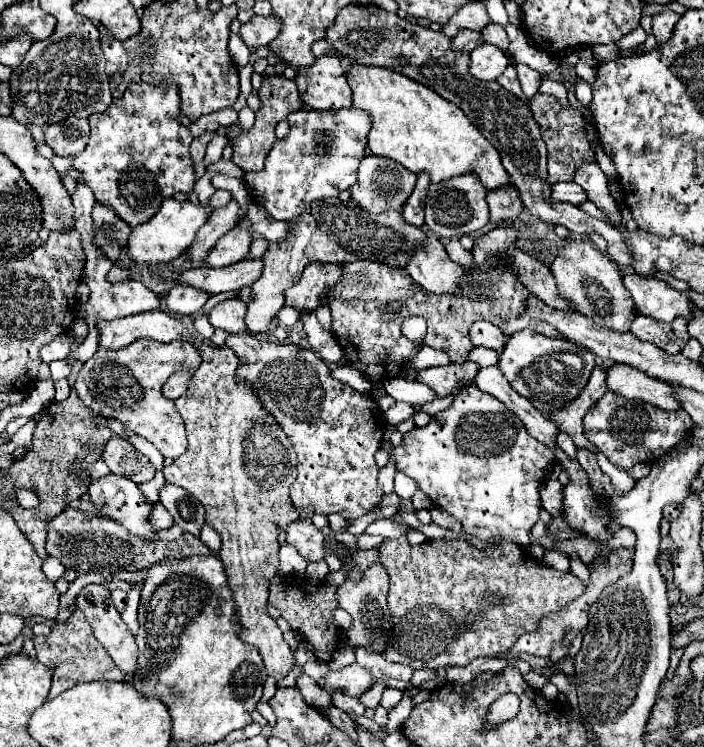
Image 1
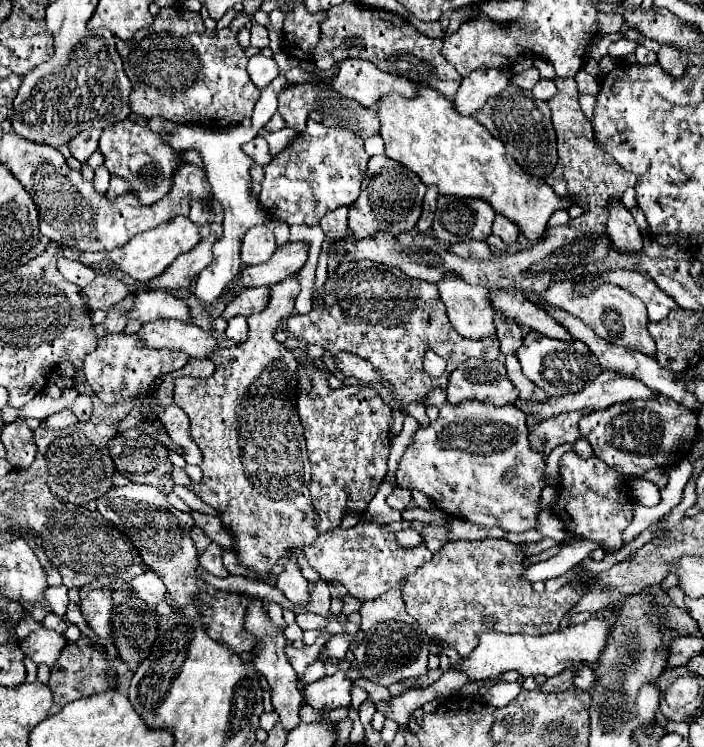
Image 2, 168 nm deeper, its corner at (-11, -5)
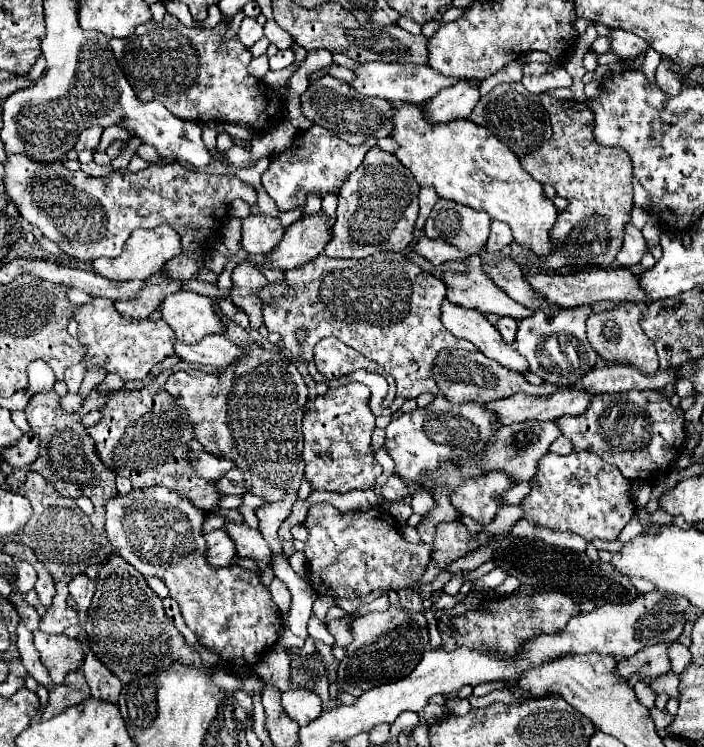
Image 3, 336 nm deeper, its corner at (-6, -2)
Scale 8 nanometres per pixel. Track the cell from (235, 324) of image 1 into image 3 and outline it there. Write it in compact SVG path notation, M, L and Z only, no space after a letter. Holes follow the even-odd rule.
M243 262L233 270L233 288L229 298L237 308L241 308L249 316L251 328L259 328L263 324L263 300L259 298L259 292L267 284L267 278L253 262Z

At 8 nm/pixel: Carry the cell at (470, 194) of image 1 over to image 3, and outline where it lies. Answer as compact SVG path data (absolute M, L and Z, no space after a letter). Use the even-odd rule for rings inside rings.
M441 198L427 218L425 234L433 240L447 240L469 254L479 254L489 238L489 224L487 212Z

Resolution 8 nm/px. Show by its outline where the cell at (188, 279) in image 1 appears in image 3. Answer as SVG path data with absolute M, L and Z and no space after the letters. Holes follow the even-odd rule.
M321 212L315 216L305 216L285 230L285 236L277 248L267 256L265 266L277 270L299 268L323 252L329 236L327 216Z

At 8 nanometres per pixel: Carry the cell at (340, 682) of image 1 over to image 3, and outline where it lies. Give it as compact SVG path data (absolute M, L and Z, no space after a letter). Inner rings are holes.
M295 688L287 690L281 696L281 704L285 712L299 722L299 726L315 720L323 712L323 700L317 692L309 688Z

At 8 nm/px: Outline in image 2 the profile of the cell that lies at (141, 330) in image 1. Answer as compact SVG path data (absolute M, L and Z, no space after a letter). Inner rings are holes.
M160 319L154 323L146 323L140 331L140 341L146 347L166 347L174 351L182 351L188 357L208 359L216 349L218 341L204 329L192 323L180 323L174 319Z

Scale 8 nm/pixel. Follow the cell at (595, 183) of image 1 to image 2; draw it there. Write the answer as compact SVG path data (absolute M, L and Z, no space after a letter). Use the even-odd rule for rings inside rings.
M622 203L610 205L610 217L608 217L608 233L614 243L614 251L620 255L626 255L632 251L642 251L642 233L638 231L630 211Z

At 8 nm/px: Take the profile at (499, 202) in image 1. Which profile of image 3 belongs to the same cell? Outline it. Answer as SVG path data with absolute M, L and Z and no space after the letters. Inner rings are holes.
M493 220L491 222L491 232L489 232L489 240L487 240L485 250L499 252L499 250L505 250L505 246L509 246L511 242L513 242L513 236L511 236L511 230L507 228L507 224Z

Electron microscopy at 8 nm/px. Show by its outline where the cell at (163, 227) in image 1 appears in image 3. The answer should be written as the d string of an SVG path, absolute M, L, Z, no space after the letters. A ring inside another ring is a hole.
M169 224L157 226L153 230L135 230L133 236L125 242L125 248L121 256L117 258L99 258L93 260L93 268L97 274L109 278L109 280L147 280L151 272L157 272L163 268L163 264L175 256L181 254L181 236L177 234L175 228Z

